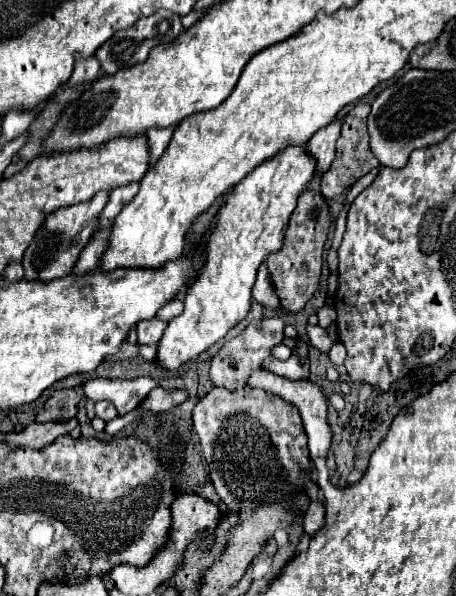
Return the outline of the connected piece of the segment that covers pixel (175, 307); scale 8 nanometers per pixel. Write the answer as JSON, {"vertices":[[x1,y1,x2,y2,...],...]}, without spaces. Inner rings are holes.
{"vertices":[[174,298,174,300,170,300,168,304,164,304,158,312,156,312,156,318,160,318,160,320,169,322,172,318,176,318,178,314,182,314,182,300,180,298]]}

